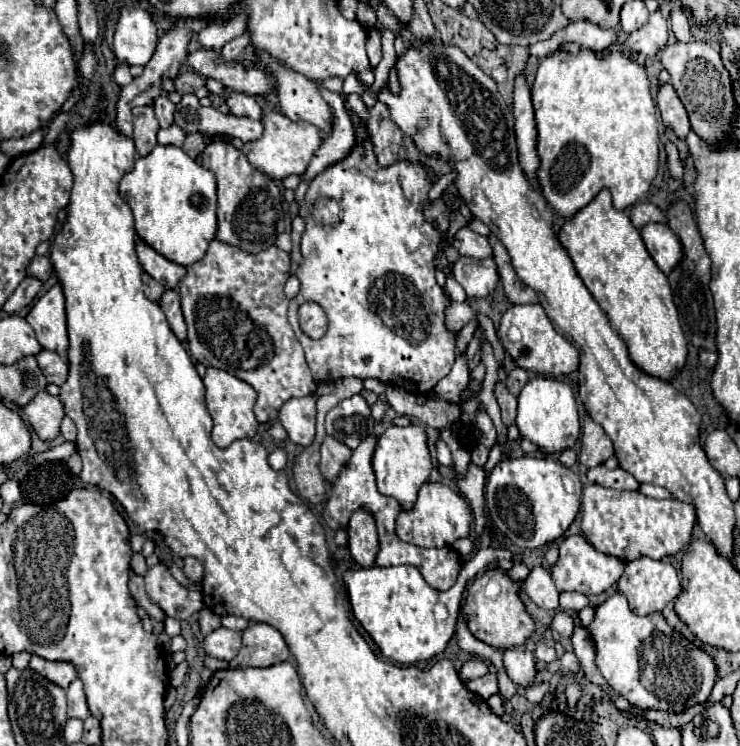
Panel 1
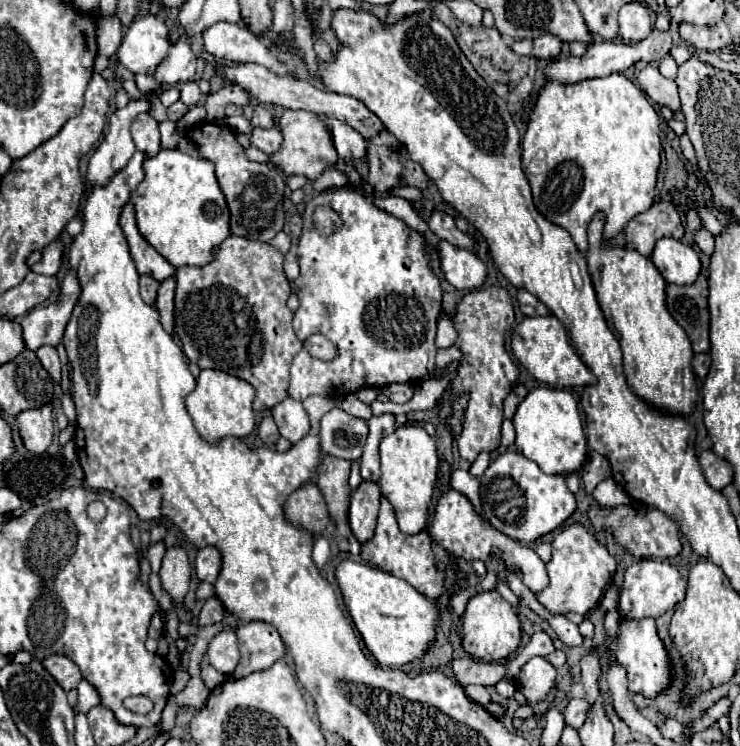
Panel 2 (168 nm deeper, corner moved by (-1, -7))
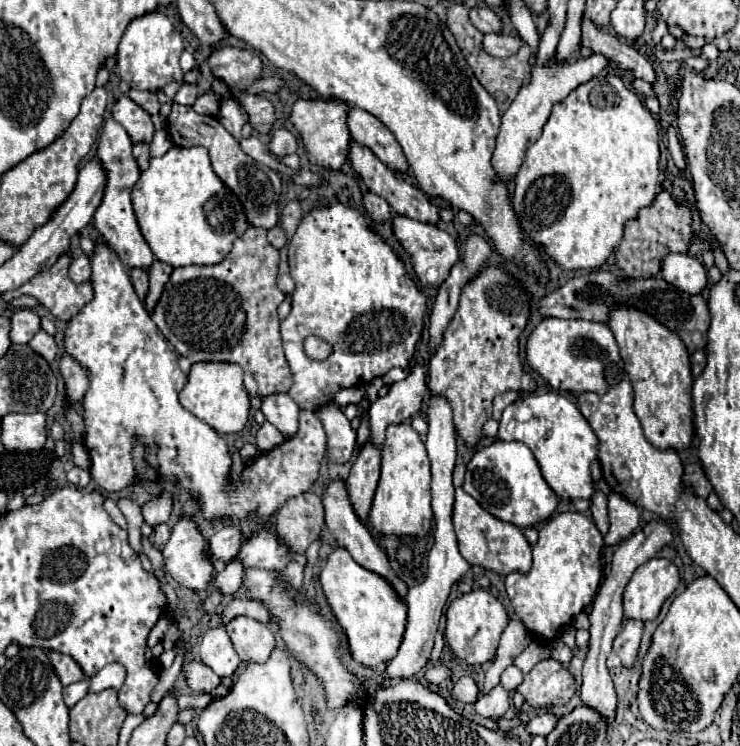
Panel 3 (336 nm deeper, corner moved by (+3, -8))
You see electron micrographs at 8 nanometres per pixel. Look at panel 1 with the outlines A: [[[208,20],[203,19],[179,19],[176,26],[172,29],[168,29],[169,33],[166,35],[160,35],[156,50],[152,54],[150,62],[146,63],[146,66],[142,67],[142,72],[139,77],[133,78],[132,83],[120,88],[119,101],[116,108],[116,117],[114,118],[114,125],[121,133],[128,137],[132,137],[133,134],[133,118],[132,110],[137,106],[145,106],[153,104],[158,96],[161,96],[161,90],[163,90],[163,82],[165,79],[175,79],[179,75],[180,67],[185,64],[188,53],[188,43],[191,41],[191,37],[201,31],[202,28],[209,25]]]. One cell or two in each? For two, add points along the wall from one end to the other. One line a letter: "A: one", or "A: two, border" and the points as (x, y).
A: one

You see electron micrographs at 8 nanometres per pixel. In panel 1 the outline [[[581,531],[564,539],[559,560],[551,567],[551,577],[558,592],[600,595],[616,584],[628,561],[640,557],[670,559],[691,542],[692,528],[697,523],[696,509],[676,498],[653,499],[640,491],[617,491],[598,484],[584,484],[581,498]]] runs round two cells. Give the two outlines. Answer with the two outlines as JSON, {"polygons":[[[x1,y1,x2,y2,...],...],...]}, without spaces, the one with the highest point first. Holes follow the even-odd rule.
{"polygons":[[[584,484,579,512,582,515,583,537,600,553,612,555,625,564,640,557,651,557,654,560,670,559,690,544,692,528,697,523,696,509,688,502,676,498,650,499,640,491,617,491,598,484]],[[582,534,572,535,564,539,559,548,559,560,551,567,551,577,558,592,582,593,587,597,600,595,616,584,625,569,620,559,600,553]]]}

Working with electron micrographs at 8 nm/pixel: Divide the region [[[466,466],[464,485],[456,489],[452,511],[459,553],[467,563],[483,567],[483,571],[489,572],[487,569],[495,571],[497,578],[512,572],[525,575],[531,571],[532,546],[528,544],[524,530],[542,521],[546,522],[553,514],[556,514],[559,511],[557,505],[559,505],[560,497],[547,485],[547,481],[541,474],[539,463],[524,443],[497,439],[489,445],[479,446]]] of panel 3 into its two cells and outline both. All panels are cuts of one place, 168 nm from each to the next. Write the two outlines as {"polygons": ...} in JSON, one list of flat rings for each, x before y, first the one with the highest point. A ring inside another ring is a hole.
{"polygons":[[[497,439,489,445,479,446,466,466,467,473,462,489,500,521,525,530,542,521,548,521,559,511,557,505,560,497,547,485,539,463,524,443]],[[457,488,454,494,452,522,459,553,467,563,483,567,485,572,491,569,497,573,497,578,507,576,512,572,525,575,531,571,532,546,528,544,524,530,490,515,462,488]]]}

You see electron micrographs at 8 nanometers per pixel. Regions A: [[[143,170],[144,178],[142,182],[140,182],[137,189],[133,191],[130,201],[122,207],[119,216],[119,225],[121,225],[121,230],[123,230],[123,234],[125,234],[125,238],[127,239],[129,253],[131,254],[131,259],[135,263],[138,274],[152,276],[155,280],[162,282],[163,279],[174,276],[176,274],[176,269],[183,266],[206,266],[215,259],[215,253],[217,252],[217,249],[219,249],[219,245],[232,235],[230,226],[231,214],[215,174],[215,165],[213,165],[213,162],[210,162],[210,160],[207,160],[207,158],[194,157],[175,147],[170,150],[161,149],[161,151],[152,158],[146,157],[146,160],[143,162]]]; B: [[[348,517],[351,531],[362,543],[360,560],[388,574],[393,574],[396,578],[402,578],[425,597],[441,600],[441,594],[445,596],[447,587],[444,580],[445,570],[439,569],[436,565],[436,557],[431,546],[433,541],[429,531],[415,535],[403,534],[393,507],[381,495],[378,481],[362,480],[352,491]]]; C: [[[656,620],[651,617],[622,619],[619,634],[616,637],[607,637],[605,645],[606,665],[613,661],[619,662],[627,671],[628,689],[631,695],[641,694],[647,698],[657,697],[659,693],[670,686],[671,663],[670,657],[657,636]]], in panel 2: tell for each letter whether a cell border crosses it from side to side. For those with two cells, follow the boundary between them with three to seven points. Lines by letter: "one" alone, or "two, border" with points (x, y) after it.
A: two, border (130, 201), (133, 205), (138, 231), (175, 269)
B: two, border (381, 496), (374, 532), (362, 543)
C: one

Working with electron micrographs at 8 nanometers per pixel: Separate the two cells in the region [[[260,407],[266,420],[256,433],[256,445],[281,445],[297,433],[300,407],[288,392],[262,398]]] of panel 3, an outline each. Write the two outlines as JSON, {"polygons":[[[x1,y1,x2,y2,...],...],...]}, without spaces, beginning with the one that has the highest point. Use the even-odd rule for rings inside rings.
{"polygons":[[[288,392,275,393,262,398,260,407,266,421,276,427,285,440,297,433,300,407,295,404]],[[266,420,256,433,256,445,281,445,283,441,286,441,285,437]]]}

